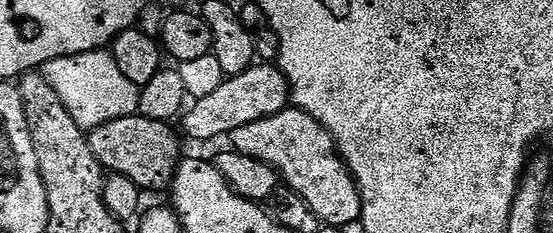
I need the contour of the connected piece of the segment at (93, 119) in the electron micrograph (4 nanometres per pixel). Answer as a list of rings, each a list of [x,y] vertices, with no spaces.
[[[95,50],[75,54],[73,57],[58,57],[57,60],[46,63],[43,73],[61,97],[66,111],[79,126],[94,128],[112,122],[114,118],[125,118],[138,113],[140,89],[122,75],[121,68],[117,67],[110,51]]]

